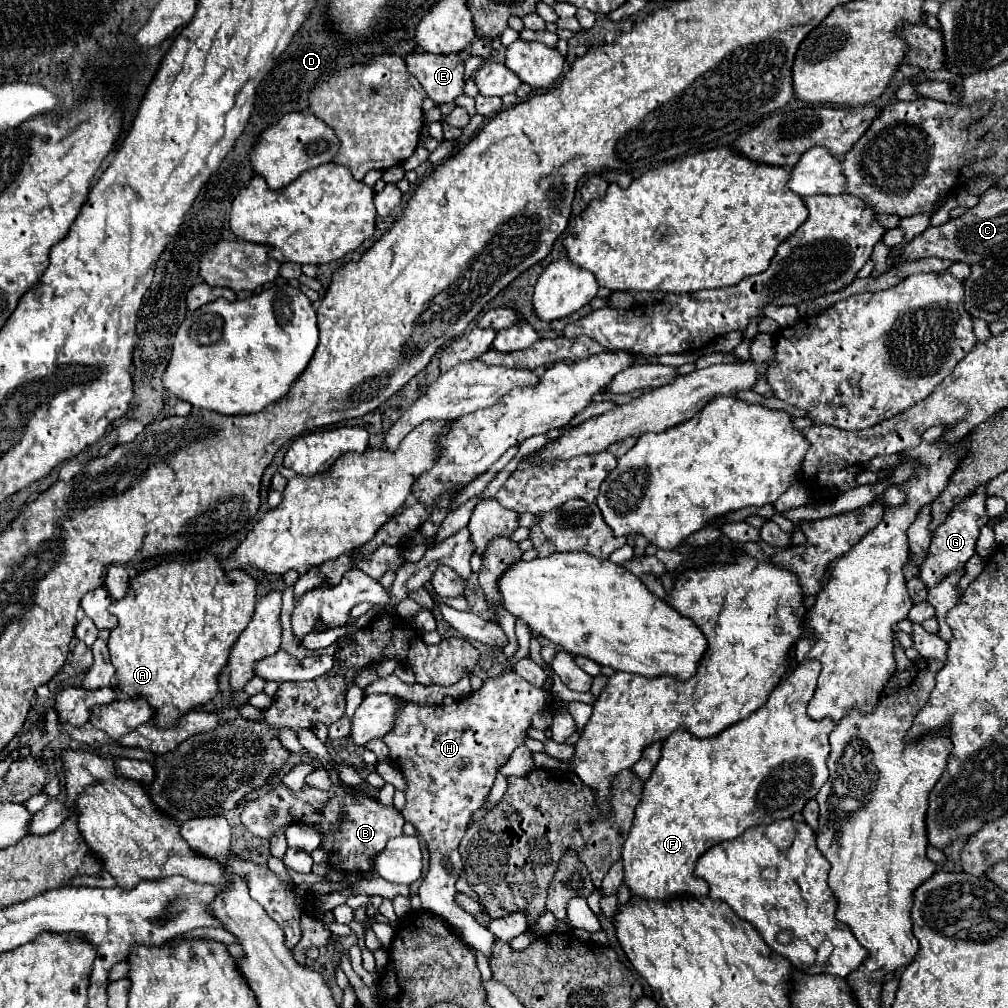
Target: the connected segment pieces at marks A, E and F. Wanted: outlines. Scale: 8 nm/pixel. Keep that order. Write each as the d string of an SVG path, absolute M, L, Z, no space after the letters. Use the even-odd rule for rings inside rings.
M212 554L194 561L162 562L138 572L134 578L130 578L128 594L110 604L110 612L118 618L118 626L108 638L118 690L130 698L144 696L156 710L154 722L160 728L174 728L178 718L216 696L218 674L228 664L232 644L252 620L254 606L256 580L246 570L224 572Z
M410 52L406 58L408 72L426 90L428 98L436 104L456 100L464 90L464 60L458 54L428 54L428 52Z
M818 660L798 662L794 672L786 680L778 682L778 686L770 692L768 702L750 718L732 724L712 738L696 738L690 736L690 732L680 730L664 740L662 756L652 776L644 784L642 800L636 808L634 824L622 850L624 882L630 886L634 896L706 896L708 884L694 876L694 866L700 854L724 840L734 840L750 826L770 824L802 812L806 802L818 794L822 784L828 780L828 736L836 728L836 722L830 718L812 720L806 714L806 706L814 694L818 674Z

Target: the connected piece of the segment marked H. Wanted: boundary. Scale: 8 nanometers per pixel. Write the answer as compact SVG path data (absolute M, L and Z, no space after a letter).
M510 670L494 680L486 680L478 692L472 692L468 698L456 700L450 706L416 706L414 702L406 702L394 728L382 738L390 748L390 760L402 772L418 774L418 784L408 780L410 788L406 788L402 816L424 836L430 852L428 876L422 880L418 892L422 910L446 918L452 928L462 932L466 944L484 952L488 958L494 934L480 926L464 908L456 906L456 880L464 874L458 844L472 822L472 814L484 806L500 766L504 766L510 754L524 744L532 716L544 710L548 700L552 700L550 692L534 688Z

